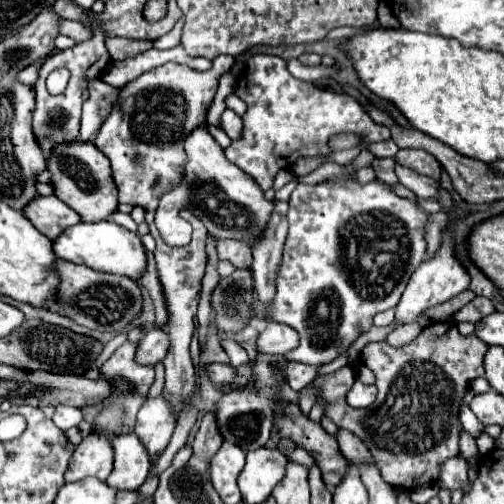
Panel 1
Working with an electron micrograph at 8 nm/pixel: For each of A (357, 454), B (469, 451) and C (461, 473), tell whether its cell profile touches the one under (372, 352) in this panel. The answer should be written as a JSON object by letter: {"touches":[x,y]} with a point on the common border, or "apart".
{"A":{"touches":[358,439]},"B":{"touches":[458,443]},"C":{"touches":[444,463]}}

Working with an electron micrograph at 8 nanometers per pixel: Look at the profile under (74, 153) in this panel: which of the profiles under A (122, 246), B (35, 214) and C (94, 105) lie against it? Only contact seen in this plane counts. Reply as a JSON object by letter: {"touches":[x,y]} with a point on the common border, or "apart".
{"A":{"touches":[96,221]},"B":{"touches":[69,206]},"C":{"touches":[85,142]}}

